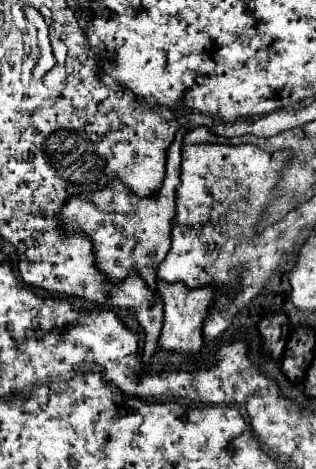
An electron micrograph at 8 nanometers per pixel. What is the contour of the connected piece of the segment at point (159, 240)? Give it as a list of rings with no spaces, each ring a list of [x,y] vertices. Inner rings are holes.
[[[180,129],[168,149],[166,177],[156,197],[138,197],[116,179],[104,191],[72,197],[64,205],[64,211],[58,215],[58,219],[68,231],[82,229],[92,239],[96,247],[96,265],[108,275],[108,281],[118,283],[132,269],[136,269],[148,283],[148,287],[156,291],[156,269],[164,261],[172,241],[170,231],[172,219],[176,215],[176,189],[180,185],[180,151],[184,135],[186,129]]]

